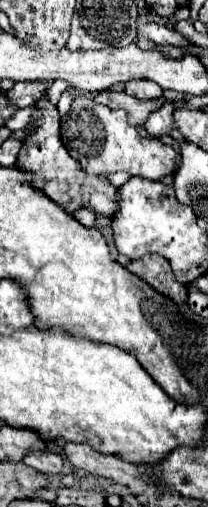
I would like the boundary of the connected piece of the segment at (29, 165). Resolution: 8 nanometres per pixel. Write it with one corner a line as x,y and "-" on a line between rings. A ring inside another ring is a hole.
42,94
34,106
32,106
32,118
34,122
28,124
28,136
22,140
22,148
18,152
16,168
24,172
32,172
32,188
44,192
52,202
56,202
62,210
68,214
74,214
78,208
88,208
96,214
102,214
106,218
114,218
114,214
120,208
118,188
110,184
108,176
90,176
82,170
80,162
76,162
64,148
60,140
60,114
56,106
48,100
46,94

